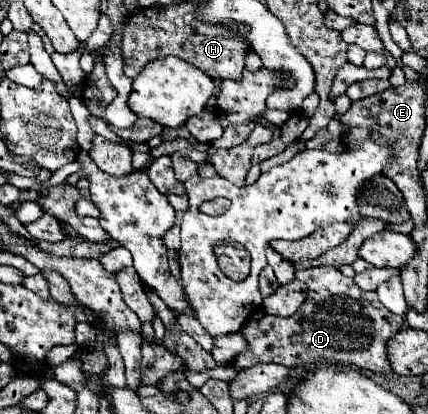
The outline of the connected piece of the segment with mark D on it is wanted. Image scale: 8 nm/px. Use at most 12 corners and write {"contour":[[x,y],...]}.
{"contour":[[299,269],[291,317],[247,321],[231,361],[393,375],[403,317],[339,269]]}

